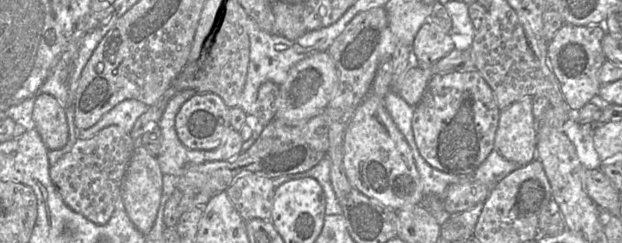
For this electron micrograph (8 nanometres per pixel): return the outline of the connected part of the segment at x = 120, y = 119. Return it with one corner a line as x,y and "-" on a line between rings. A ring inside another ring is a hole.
125,102
117,104
109,112
107,112
94,126
84,130
78,130
74,123
74,108
72,105
65,107
65,113
69,128
69,138
65,146
60,149
49,150
48,160
50,165
54,165
59,158
69,152
78,140
88,140
94,137
102,129
116,125
119,126
124,132
130,134
137,115
141,116
145,113
149,106
143,107
143,104
139,102
-
78,138
78,139
77,139

